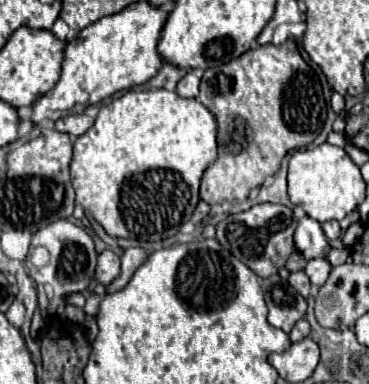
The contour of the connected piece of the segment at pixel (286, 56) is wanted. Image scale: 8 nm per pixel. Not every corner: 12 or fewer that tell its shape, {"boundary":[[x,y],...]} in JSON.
{"boundary":[[293,40],[205,70],[209,206],[247,200],[323,128]]}

